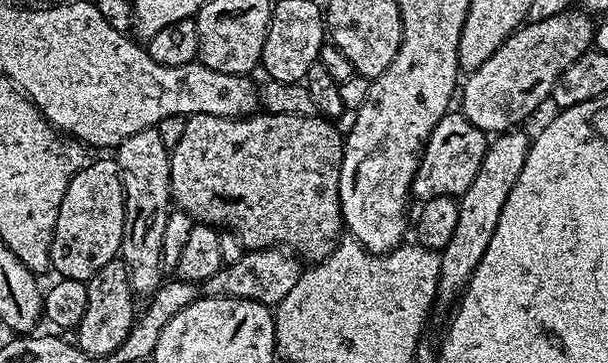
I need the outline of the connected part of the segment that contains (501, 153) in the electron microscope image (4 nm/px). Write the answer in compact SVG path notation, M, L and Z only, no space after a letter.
M523 129L504 131L488 142L481 169L477 169L477 177L473 177L473 185L469 185L467 192L458 200L457 229L453 229L449 245L445 245L441 252L438 294L440 300L458 300L473 269L477 269L481 257L485 257L485 249L489 249L493 229L497 229L497 217L501 217L501 209L505 209L505 201L513 185L517 177L521 177L521 169L525 165L525 157L530 147L531 139Z

